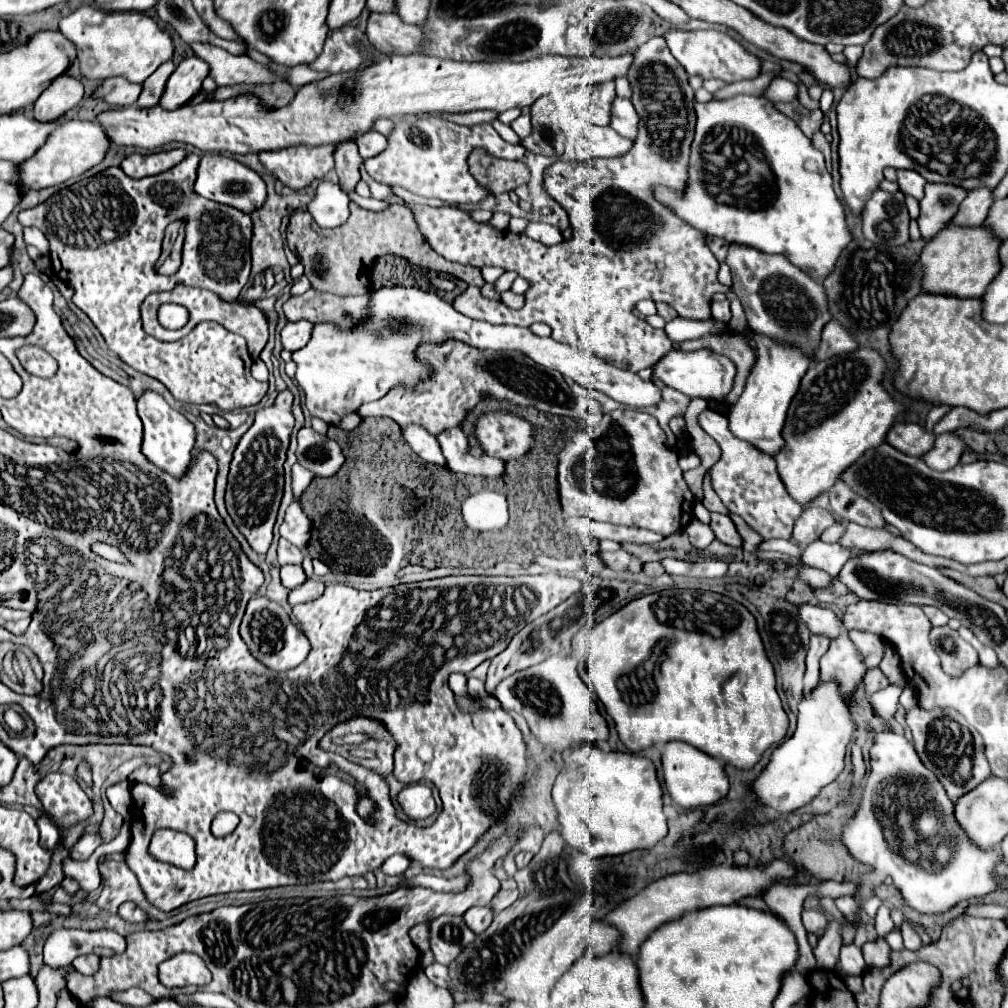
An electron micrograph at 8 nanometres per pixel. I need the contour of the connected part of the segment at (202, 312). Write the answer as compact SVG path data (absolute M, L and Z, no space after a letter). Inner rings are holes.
M176 286L174 290L170 292L160 292L160 294L152 294L148 296L148 300L144 300L142 304L142 322L144 322L144 330L146 334L158 338L164 342L174 342L174 340L180 340L182 336L186 336L188 332L192 332L192 328L204 320L214 320L218 324L222 324L226 330L234 332L234 334L240 334L246 338L248 342L248 352L250 356L258 356L262 352L262 348L266 346L266 340L268 340L268 320L266 320L266 314L256 308L254 304L250 302L240 302L240 300L222 300L218 294L210 292L210 290L200 290L200 288L192 288L192 286ZM164 302L174 302L174 304L182 304L188 308L190 312L190 322L188 326L184 326L182 330L176 330L176 332L170 332L170 330L164 330L158 320L156 320L156 312L160 308L160 304Z

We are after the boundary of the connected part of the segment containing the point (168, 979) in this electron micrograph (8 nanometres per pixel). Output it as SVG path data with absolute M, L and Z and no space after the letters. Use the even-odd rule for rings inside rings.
M176 954L170 960L160 964L160 982L168 988L182 988L188 984L208 984L212 980L212 972L206 962L198 954Z

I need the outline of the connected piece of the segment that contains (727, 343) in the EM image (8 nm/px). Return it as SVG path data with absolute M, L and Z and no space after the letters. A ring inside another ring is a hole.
M722 332L722 334L710 334L704 338L696 338L696 340L686 340L680 344L680 350L700 350L700 348L708 348L712 352L724 354L730 360L734 360L736 366L736 378L734 378L734 386L728 392L728 402L736 404L736 400L740 398L744 384L746 384L746 376L750 374L752 366L754 366L754 350L748 344L744 334L738 332Z

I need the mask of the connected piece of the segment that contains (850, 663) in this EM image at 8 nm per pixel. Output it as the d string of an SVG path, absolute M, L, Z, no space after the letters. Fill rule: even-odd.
M846 634L834 638L826 654L820 658L820 676L824 680L838 680L844 696L848 696L850 700L852 690L856 690L864 674L866 666L862 664L862 658L850 638Z

